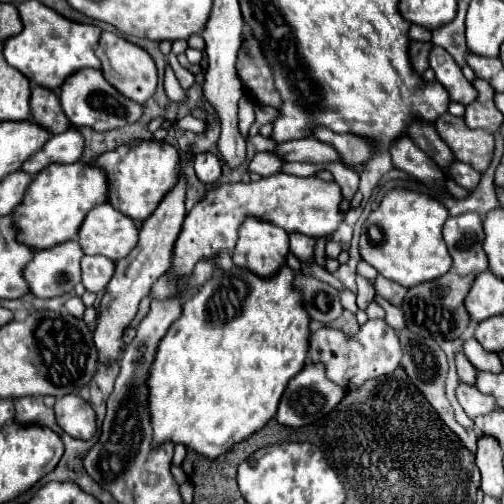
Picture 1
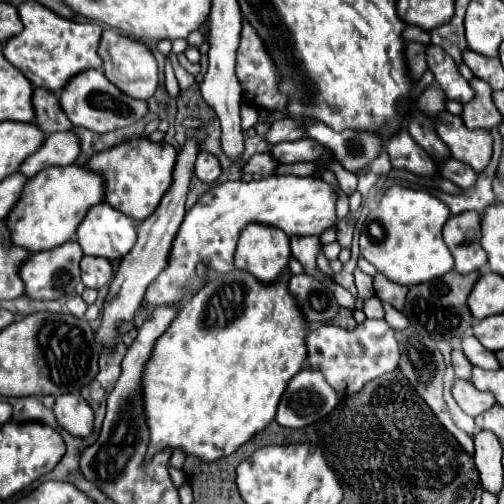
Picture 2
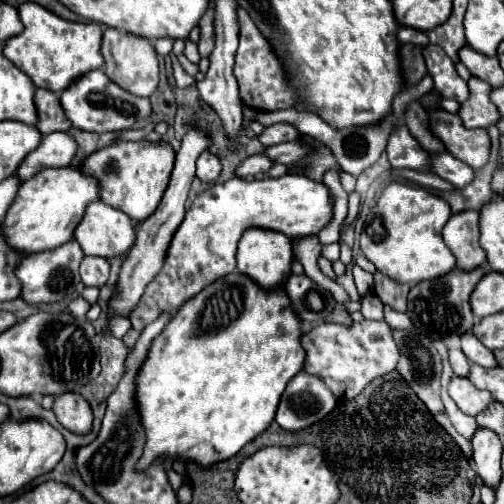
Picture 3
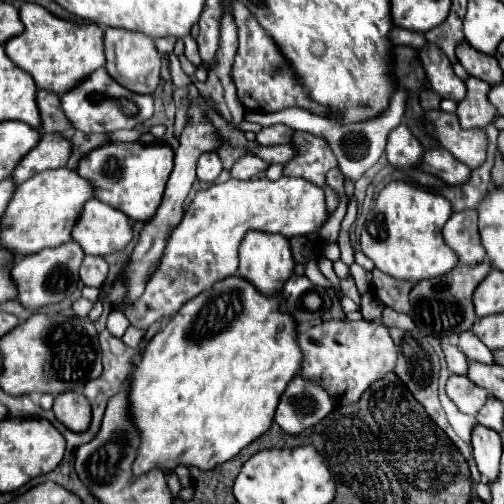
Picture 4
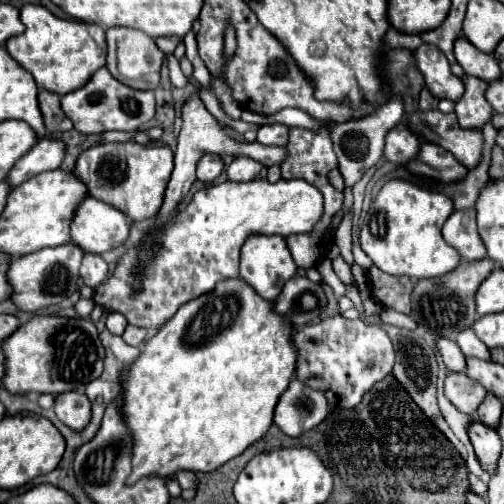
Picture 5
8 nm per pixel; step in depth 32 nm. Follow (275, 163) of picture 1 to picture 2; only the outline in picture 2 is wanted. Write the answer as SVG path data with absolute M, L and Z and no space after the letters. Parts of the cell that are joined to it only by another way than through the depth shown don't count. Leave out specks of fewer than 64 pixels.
M266 152L266 154L254 154L244 166L242 166L242 174L262 174L262 176L270 176L276 168L276 160Z

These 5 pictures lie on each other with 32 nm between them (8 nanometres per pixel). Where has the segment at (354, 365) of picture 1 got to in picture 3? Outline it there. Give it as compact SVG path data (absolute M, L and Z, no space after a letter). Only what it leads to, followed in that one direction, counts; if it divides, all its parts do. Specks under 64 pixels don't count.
M362 320L354 322L352 326L322 322L302 334L300 342L306 352L304 372L320 376L340 402L354 400L366 388L366 384L392 372L400 356L390 326L378 320Z

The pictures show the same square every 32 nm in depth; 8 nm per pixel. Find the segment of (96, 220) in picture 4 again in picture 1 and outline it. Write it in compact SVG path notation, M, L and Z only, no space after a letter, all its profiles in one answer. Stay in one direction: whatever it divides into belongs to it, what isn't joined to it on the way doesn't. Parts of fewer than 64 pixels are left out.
M108 202L92 208L78 232L84 254L102 254L122 260L138 242L138 226L132 218L116 212Z

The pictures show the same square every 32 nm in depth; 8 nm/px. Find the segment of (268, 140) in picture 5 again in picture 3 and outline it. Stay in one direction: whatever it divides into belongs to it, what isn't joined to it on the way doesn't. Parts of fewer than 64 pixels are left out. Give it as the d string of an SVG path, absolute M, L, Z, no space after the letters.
M272 124L268 128L264 128L264 132L258 136L258 140L264 144L264 146L274 146L274 144L280 144L280 142L292 142L298 138L298 130L290 124Z

